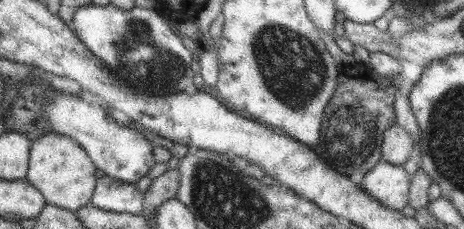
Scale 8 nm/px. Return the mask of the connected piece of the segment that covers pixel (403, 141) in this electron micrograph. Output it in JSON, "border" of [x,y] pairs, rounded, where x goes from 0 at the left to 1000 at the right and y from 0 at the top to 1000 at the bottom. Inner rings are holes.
{"border":[[[853,528],[830,563],[819,638],[819,703],[843,721],[864,721],[877,703],[890,638],[890,611],[873,563],[864,563]]]}

